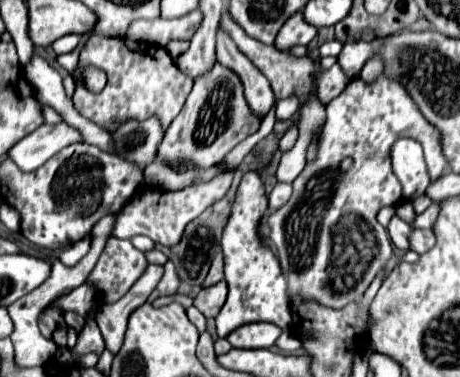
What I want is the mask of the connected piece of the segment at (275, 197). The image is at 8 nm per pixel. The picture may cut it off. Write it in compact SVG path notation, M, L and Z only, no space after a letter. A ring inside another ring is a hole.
M276 184L268 196L270 198L270 210L282 208L290 196L292 196L292 184Z

